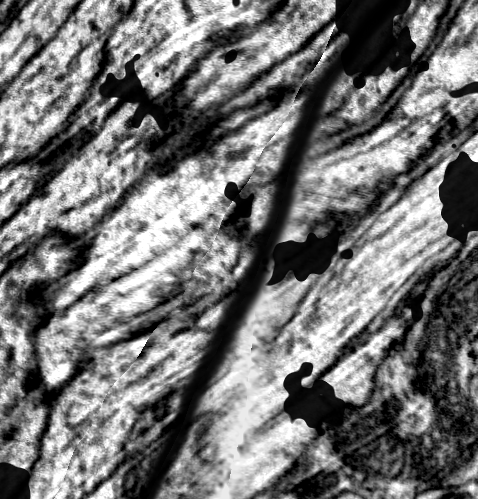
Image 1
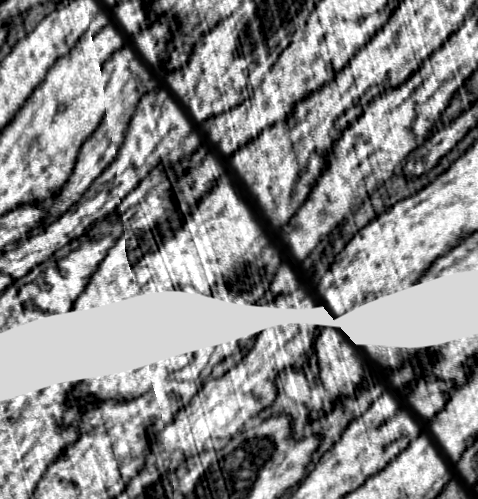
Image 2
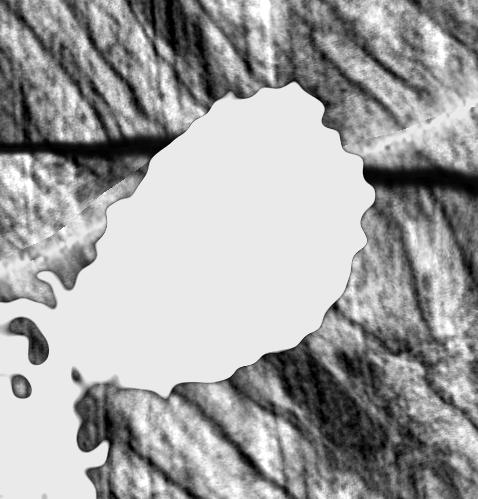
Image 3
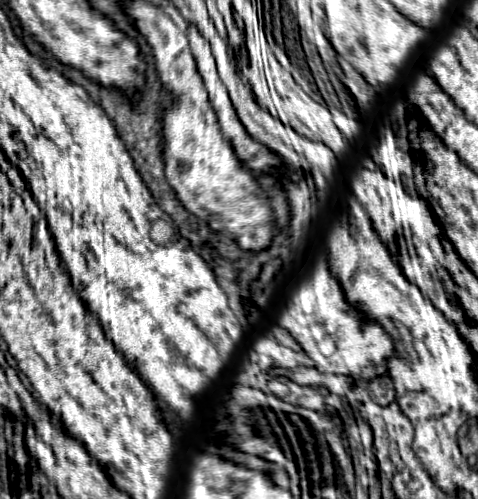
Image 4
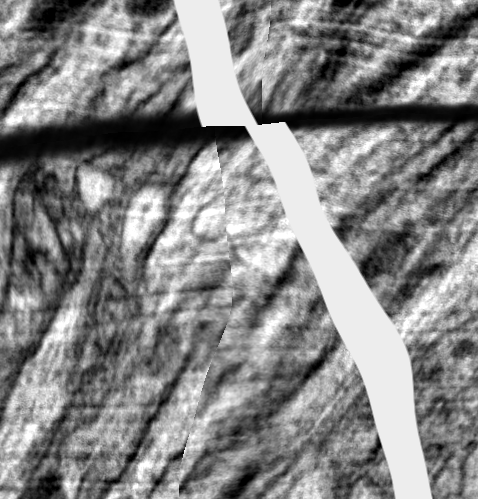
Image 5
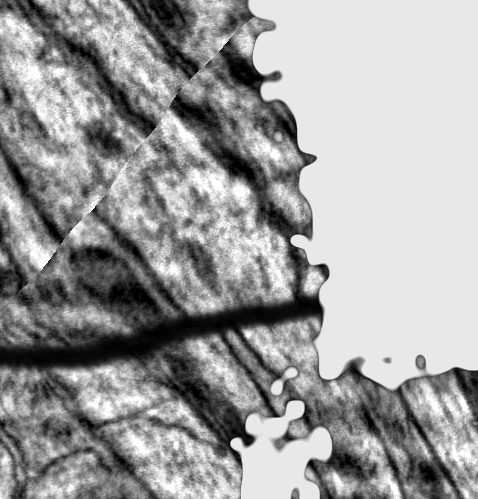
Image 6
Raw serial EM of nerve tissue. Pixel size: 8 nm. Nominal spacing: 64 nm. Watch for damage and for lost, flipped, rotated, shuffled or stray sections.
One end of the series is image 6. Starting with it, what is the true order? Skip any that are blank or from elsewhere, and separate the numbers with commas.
6, 5, 4, 3, 2, 1

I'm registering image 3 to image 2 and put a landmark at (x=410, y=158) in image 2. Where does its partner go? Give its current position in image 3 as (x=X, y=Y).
(x=35, y=134)

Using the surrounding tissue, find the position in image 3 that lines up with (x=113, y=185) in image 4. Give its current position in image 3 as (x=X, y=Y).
(x=28, y=171)

